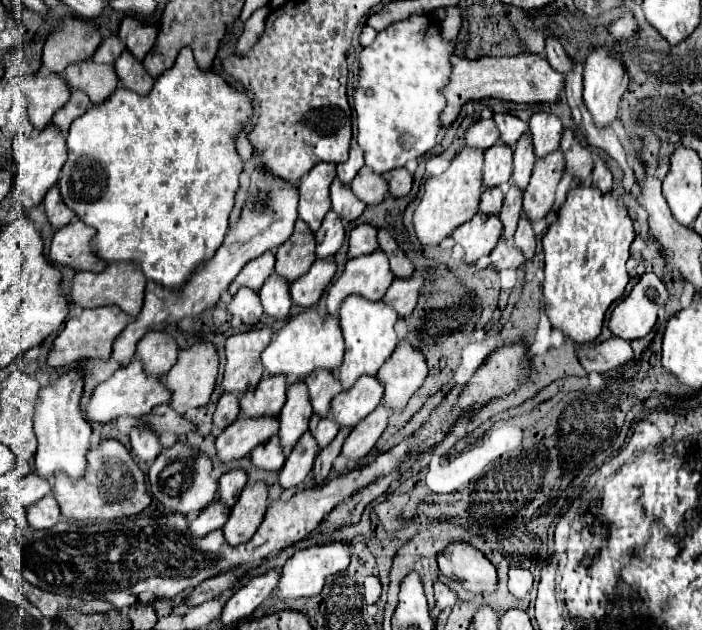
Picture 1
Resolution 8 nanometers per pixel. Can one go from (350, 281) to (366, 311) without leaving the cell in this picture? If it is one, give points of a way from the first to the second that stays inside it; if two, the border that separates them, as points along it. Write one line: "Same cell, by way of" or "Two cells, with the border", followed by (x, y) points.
Two cells, with the border (338, 318), (340, 306), (348, 296), (358, 295), (372, 302), (381, 301)

